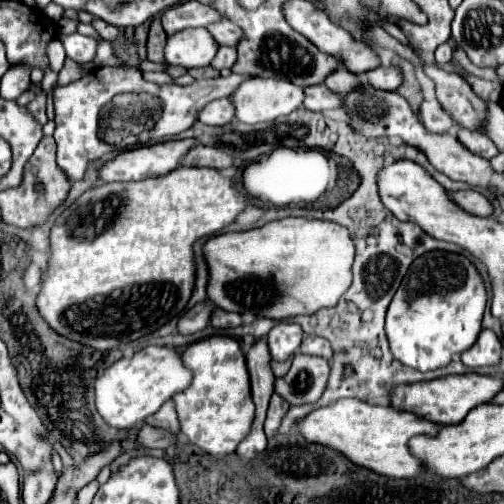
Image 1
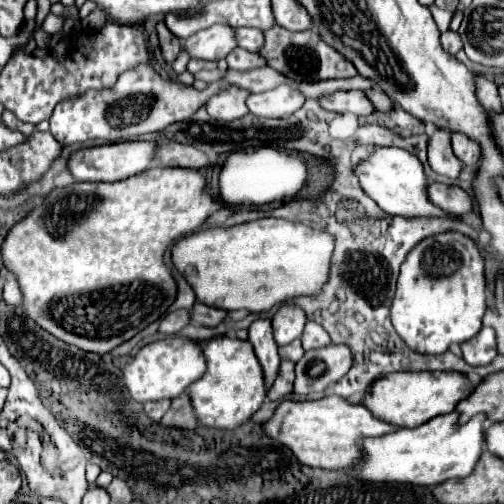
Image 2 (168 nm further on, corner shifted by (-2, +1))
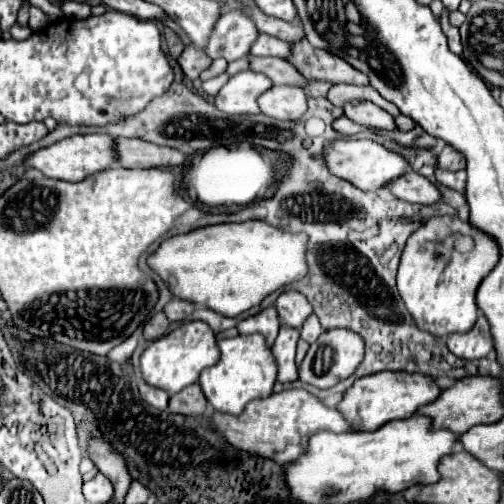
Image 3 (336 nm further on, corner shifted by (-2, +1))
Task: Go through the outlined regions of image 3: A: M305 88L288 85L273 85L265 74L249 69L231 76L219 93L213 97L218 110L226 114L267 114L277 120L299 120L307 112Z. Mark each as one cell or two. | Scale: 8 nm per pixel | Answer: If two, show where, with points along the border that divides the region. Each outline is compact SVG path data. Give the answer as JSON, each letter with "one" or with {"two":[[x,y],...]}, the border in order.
{"A":{"two":[[273,86],[269,87],[256,100],[261,112]]}}

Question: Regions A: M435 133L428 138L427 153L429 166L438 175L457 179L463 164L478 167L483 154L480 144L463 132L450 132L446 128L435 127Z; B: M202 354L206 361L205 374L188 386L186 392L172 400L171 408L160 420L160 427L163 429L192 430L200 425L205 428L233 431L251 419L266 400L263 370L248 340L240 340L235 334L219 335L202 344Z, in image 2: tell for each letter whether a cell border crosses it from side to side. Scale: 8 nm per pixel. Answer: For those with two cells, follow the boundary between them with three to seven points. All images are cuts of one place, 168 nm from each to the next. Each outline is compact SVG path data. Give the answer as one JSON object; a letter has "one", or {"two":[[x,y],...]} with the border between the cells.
{"A":{"two":[[452,133],[450,135],[450,146],[453,154],[462,165]]},"B":{"two":[[186,390],[190,406],[198,424]]}}

